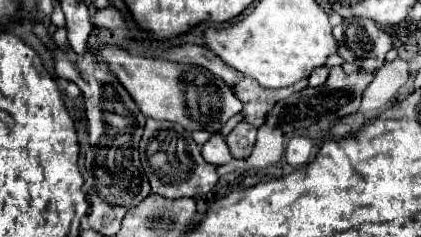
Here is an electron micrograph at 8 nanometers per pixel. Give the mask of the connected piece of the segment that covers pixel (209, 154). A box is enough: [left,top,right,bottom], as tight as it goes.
[202,134,234,166]

